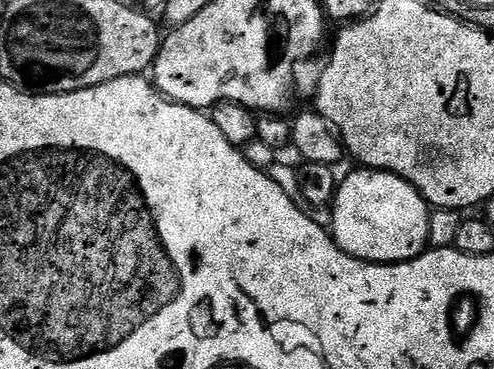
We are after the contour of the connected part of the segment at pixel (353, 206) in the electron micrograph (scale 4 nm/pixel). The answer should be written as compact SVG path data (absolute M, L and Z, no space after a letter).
M355 168L338 183L331 205L331 235L336 244L365 263L398 264L413 260L428 247L431 208L402 176Z

